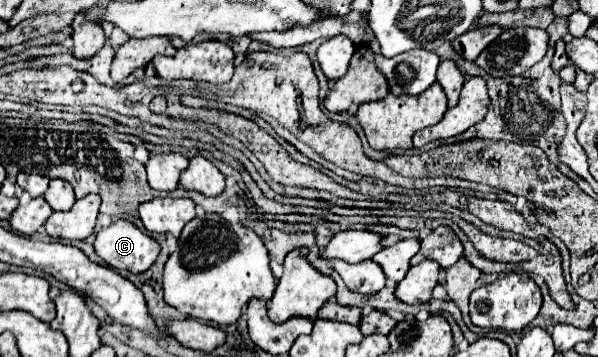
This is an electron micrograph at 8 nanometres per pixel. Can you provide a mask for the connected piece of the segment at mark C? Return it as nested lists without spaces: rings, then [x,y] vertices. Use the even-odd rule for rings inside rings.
[[[126,219],[96,233],[94,253],[112,269],[144,273],[160,253],[160,245]]]

